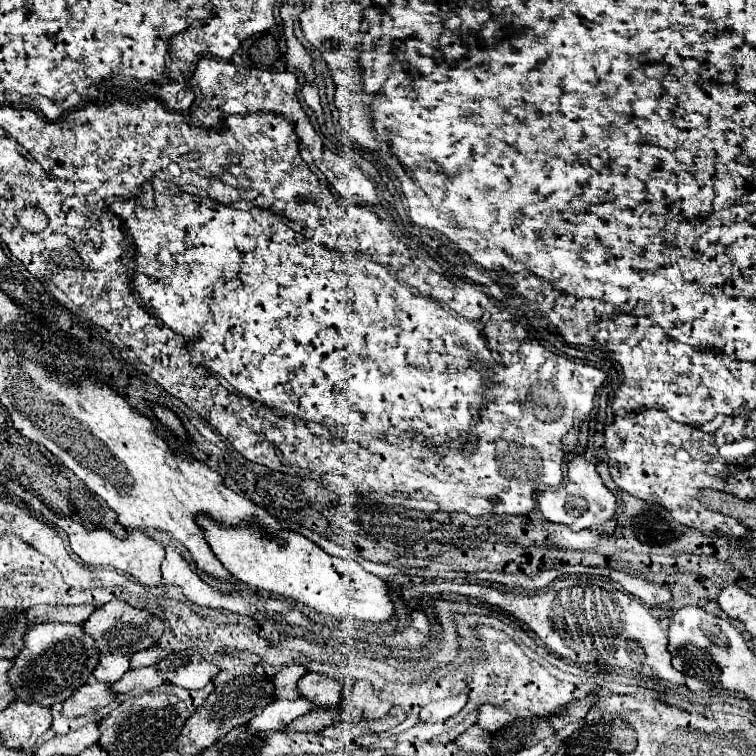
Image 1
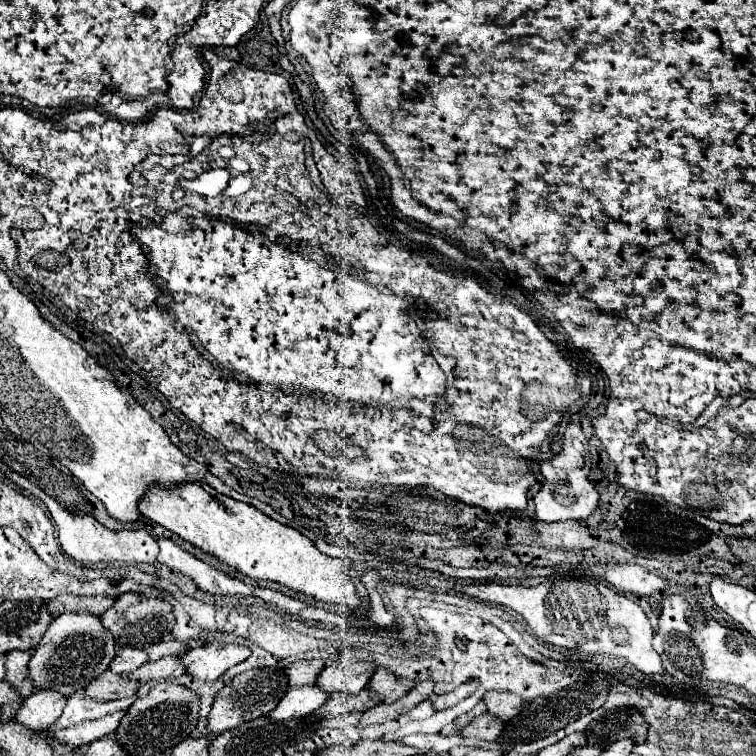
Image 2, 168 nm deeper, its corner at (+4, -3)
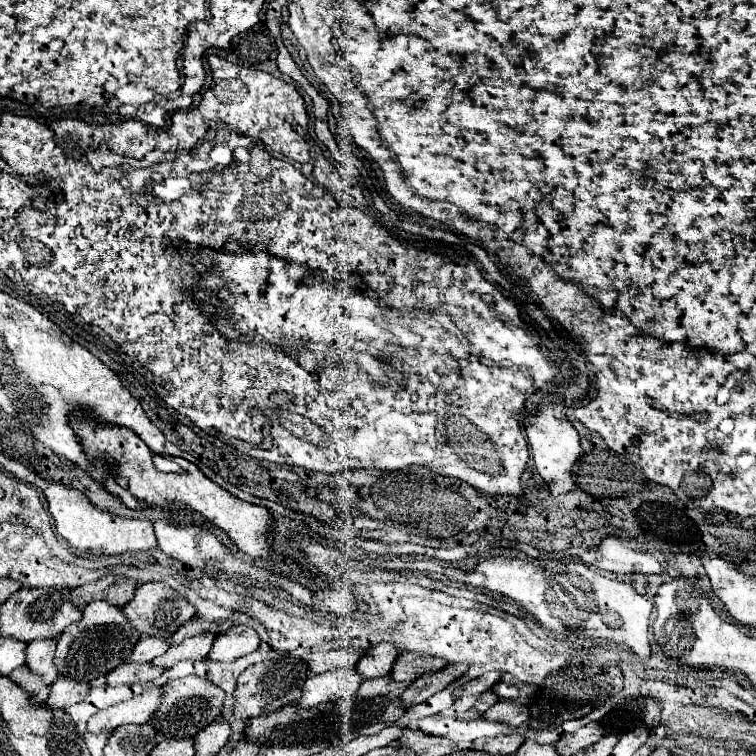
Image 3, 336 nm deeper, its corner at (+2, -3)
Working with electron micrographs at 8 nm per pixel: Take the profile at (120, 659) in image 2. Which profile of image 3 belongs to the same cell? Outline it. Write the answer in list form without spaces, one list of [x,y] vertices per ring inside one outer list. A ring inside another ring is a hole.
[[[142,637],[130,657],[130,661],[140,661],[140,663],[150,663],[154,657],[166,653],[166,649],[170,647],[168,639],[160,639],[160,637]]]

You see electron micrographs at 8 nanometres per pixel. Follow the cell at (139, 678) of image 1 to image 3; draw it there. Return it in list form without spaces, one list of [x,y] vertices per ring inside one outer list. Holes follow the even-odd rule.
[[[202,633],[202,635],[188,637],[182,643],[172,645],[164,655],[156,657],[152,663],[158,665],[158,667],[172,667],[172,665],[176,665],[178,661],[184,661],[184,659],[200,661],[210,653],[214,639],[216,639],[214,633]]]

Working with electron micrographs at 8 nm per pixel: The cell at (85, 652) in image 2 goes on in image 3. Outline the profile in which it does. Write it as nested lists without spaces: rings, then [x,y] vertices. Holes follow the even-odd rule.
[[[92,601],[82,613],[82,621],[72,623],[62,631],[56,647],[56,665],[60,675],[68,675],[74,681],[92,681],[128,661],[134,645],[140,641],[140,633],[130,625],[122,609],[108,601]]]

